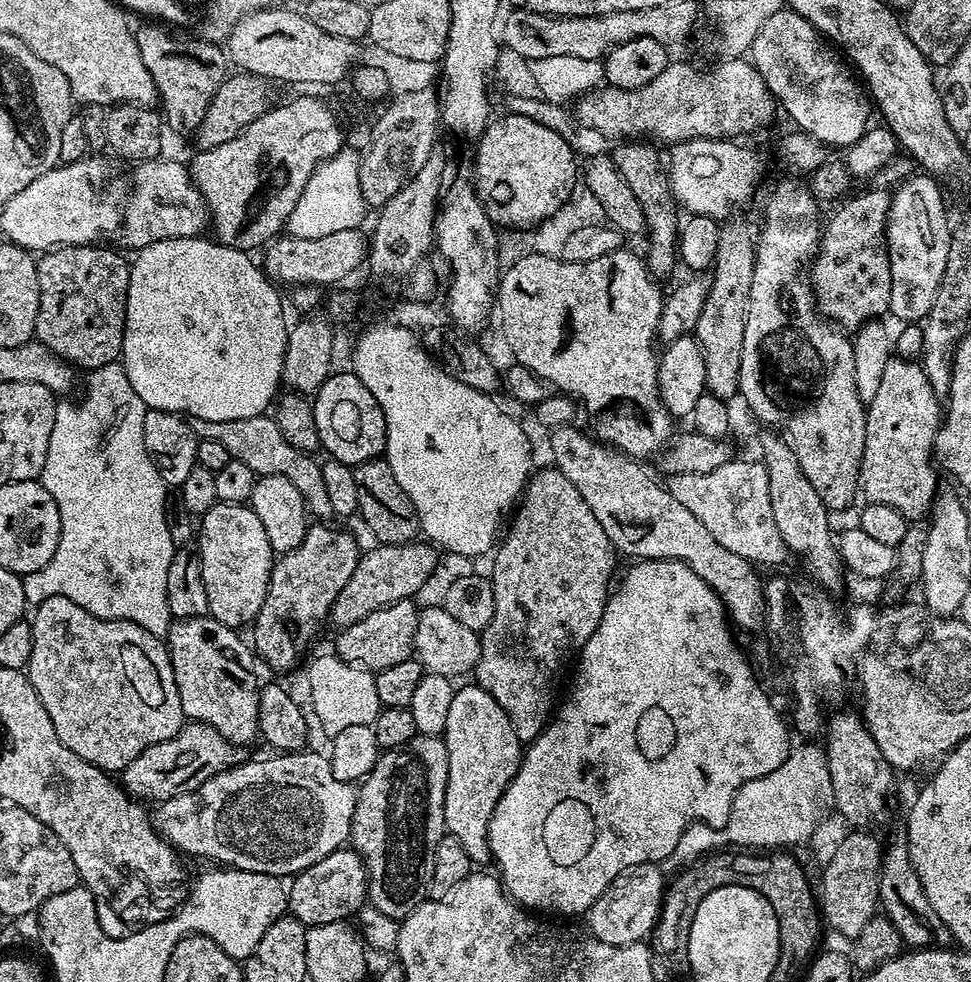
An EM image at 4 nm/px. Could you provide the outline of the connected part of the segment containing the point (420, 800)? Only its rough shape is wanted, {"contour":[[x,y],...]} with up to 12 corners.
{"contour":[[417,735],[381,751],[351,847],[370,904],[401,921],[429,899],[446,834],[448,755]]}

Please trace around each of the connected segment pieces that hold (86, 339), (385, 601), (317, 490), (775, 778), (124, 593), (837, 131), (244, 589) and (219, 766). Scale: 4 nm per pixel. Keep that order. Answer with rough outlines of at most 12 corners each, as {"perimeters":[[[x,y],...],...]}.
{"perimeters":[[[66,244],[36,260],[35,339],[80,370],[124,350],[130,264]],[[377,543],[334,598],[337,629],[415,597],[431,543]],[[271,415],[193,419],[257,477],[294,482],[309,513],[329,519],[321,461],[290,446]],[[816,742],[746,782],[722,829],[692,824],[658,867],[665,877],[706,849],[788,850],[833,807]],[[134,394],[112,454],[50,434],[54,558],[23,577],[164,638],[170,488]],[[782,10],[750,62],[783,115],[825,146],[870,100],[806,18]],[[248,504],[198,524],[208,615],[251,625],[270,586],[270,538]],[[188,722],[142,750],[122,787],[141,802],[178,798],[245,763],[243,747]]]}

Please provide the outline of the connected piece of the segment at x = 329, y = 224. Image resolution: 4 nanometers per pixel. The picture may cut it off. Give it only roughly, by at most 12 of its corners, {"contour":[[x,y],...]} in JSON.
{"contour":[[341,150],[310,174],[287,235],[322,238],[366,213],[360,157]]}

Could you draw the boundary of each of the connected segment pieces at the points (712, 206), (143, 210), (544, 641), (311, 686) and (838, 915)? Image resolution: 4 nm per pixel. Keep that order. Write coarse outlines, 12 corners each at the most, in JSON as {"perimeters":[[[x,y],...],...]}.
{"perimeters":[[[731,139],[683,140],[666,160],[685,213],[724,222],[764,160]],[[142,160],[122,208],[131,250],[200,236],[208,207],[176,160]],[[555,466],[491,557],[474,680],[520,741],[598,630],[618,556]],[[335,654],[309,666],[308,696],[328,734],[371,725],[375,675]],[[852,830],[818,884],[822,920],[847,938],[877,915],[881,841]]]}

